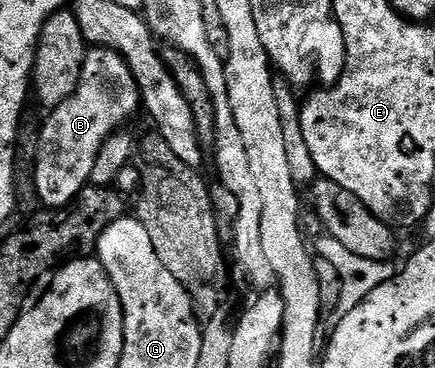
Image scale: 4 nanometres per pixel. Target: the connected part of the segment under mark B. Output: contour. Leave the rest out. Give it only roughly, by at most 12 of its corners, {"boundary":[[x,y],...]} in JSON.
{"boundary":[[94,46],[40,124],[34,191],[63,208],[140,108],[138,77]]}

